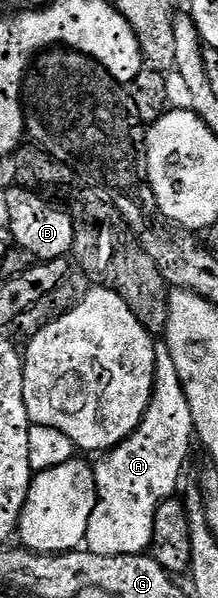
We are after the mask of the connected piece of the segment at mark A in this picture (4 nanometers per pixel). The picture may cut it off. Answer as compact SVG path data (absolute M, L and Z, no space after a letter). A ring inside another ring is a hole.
M158 344L154 347L154 390L150 394L150 403L144 412L144 416L140 420L140 424L132 431L127 438L121 442L119 446L115 446L113 450L105 455L106 458L102 463L94 466L94 479L96 480L96 488L98 489L98 503L92 512L92 520L88 520L88 532L84 543L85 549L96 553L98 556L132 556L133 554L144 554L150 550L150 541L152 540L152 528L156 520L156 512L158 505L165 498L175 497L178 481L182 478L182 469L186 466L186 457L190 454L190 441L195 441L194 425L192 424L192 408L188 408L188 396L184 396L184 388L180 380L180 372L176 372L176 363L172 360L172 352L165 344Z

